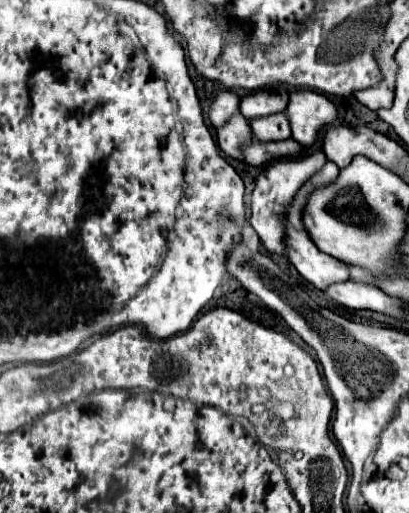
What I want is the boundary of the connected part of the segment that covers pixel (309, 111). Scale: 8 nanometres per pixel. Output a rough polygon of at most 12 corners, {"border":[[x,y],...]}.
{"border":[[290,91],[292,139],[306,147],[334,123],[336,107],[322,93]]}

